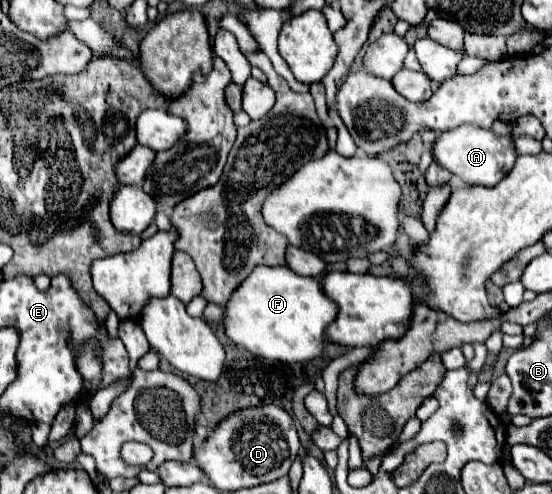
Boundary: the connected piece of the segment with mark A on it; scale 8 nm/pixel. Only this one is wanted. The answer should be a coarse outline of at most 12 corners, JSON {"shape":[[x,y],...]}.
{"shape":[[458,126],[436,160],[468,184],[494,186],[516,162],[512,136]]}

